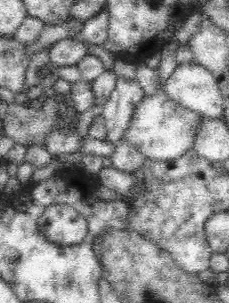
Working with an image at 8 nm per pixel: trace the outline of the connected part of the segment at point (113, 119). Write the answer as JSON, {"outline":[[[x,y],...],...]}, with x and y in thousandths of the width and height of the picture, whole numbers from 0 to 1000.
{"outline":[[[524,254],[511,257],[502,297],[485,317],[454,337],[445,386],[459,393],[463,446],[459,469],[485,482],[541,452],[541,436],[572,409],[598,343],[629,320],[620,290],[585,257],[576,267],[546,267]]]}

